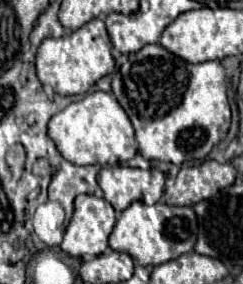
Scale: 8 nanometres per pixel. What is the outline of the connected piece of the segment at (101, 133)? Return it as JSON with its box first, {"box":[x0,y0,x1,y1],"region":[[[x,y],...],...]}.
{"box":[49,92,137,166],"region":[[[93,92],[89,96],[85,96],[83,100],[71,102],[65,110],[57,112],[51,122],[49,122],[49,136],[53,138],[53,142],[57,144],[57,150],[61,152],[61,156],[65,160],[69,160],[71,164],[99,164],[99,166],[113,166],[113,164],[121,164],[131,160],[137,154],[137,140],[135,140],[135,132],[131,126],[131,120],[127,118],[125,110],[117,104],[117,100],[109,94],[109,92]]]}

